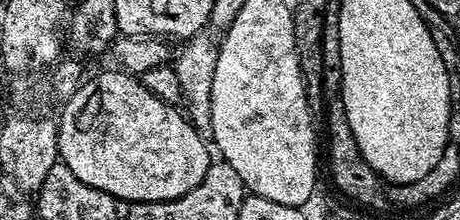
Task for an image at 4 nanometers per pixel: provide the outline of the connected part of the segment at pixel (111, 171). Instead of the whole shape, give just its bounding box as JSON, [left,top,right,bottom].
[57,72,209,202]

